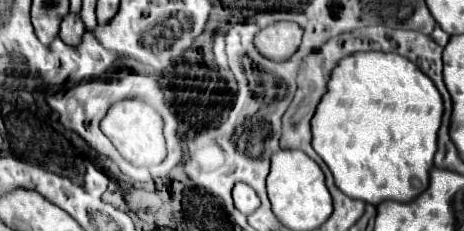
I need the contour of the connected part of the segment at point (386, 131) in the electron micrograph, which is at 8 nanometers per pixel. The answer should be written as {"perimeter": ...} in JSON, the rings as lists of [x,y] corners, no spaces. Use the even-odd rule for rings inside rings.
{"perimeter":[[[356,52],[344,60],[340,60],[340,64],[332,70],[330,82],[328,82],[328,90],[322,96],[318,110],[312,118],[312,146],[314,150],[322,156],[322,160],[328,164],[330,172],[334,174],[336,186],[352,196],[352,198],[360,198],[368,204],[378,206],[384,200],[396,200],[396,202],[410,202],[416,196],[420,196],[420,192],[424,192],[424,188],[428,188],[430,184],[430,170],[434,166],[434,154],[436,154],[436,140],[438,140],[438,128],[440,128],[440,120],[442,120],[442,96],[438,92],[438,88],[432,84],[432,80],[428,80],[428,76],[424,76],[424,72],[420,68],[416,68],[416,64],[412,64],[408,58],[400,56],[400,54],[386,54],[386,52]]]}

